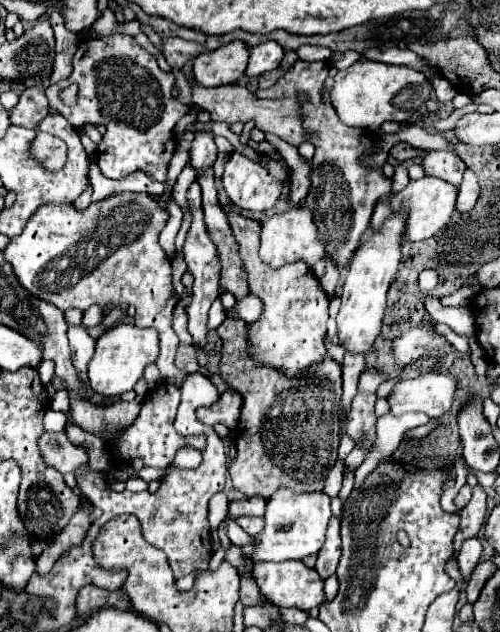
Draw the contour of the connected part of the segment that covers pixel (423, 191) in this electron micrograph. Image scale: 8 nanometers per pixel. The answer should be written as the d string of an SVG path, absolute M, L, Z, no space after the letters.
M425 176L421 180L415 180L415 182L409 182L405 190L397 192L397 194L391 194L391 198L387 200L379 200L379 204L375 206L375 212L373 212L373 218L371 218L371 226L377 230L383 220L387 218L389 212L393 210L399 210L401 206L405 206L409 210L409 218L407 218L407 230L405 230L405 238L407 240L427 240L431 236L435 236L439 230L443 230L451 216L453 216L453 208L455 208L455 196L457 196L457 188L453 184L447 184L445 180L439 180L435 176Z

